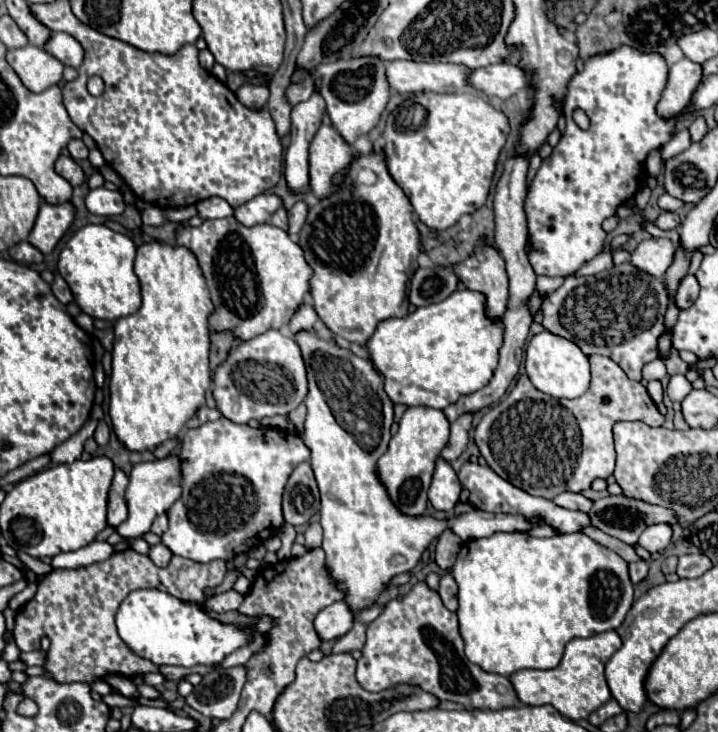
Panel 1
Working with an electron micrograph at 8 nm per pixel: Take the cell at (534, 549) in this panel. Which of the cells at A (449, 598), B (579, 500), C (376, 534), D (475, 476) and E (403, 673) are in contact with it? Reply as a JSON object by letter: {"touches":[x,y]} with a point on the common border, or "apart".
{"A":{"touches":[457,589]},"B":"apart","C":{"touches":[495,533]},"D":{"touches":[570,532]},"E":{"touches":[466,654]}}

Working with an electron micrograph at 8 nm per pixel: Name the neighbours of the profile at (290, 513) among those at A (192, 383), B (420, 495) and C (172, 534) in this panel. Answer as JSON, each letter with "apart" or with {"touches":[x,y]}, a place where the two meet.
{"A":"apart","B":"apart","C":{"touches":[284,488]}}

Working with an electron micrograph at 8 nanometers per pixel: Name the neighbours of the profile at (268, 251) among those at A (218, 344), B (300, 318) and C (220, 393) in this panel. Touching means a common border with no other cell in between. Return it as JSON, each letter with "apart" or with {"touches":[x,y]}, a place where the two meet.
{"A":{"touches":[226,331]},"B":{"touches":[294,314]},"C":{"touches":[263,332]}}

